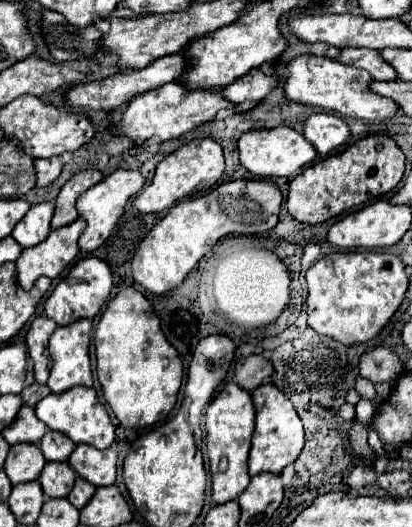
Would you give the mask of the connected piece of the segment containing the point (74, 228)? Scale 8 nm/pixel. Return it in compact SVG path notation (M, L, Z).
M77 218L69 226L51 230L47 240L43 240L41 244L23 250L17 258L17 280L21 288L29 290L39 276L57 278L65 270L65 266L71 264L77 256L77 240L83 230L85 220Z

